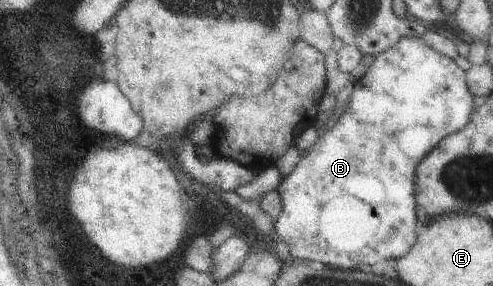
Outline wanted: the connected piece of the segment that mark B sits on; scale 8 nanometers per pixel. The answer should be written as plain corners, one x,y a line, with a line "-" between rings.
404,37
390,48
377,54
372,65
362,78
354,81
354,90
348,101
348,108
344,114
340,114
334,126
328,131
320,132
316,143
308,148
306,156
301,158
294,170
286,175
278,184
278,194
280,194
282,210
277,221
274,223
274,230
282,242
286,242
291,257
294,259
303,259
306,262
316,260
323,264
330,265
338,269
357,270
360,264
377,264
390,260
396,260
404,256
414,243
420,233
420,225
416,218
416,197
414,190
414,170
420,164
430,150
450,134
462,130
467,122
470,122
470,114
474,112
475,95
468,90
466,84
466,71
463,70
453,59
432,49
424,42
421,37

